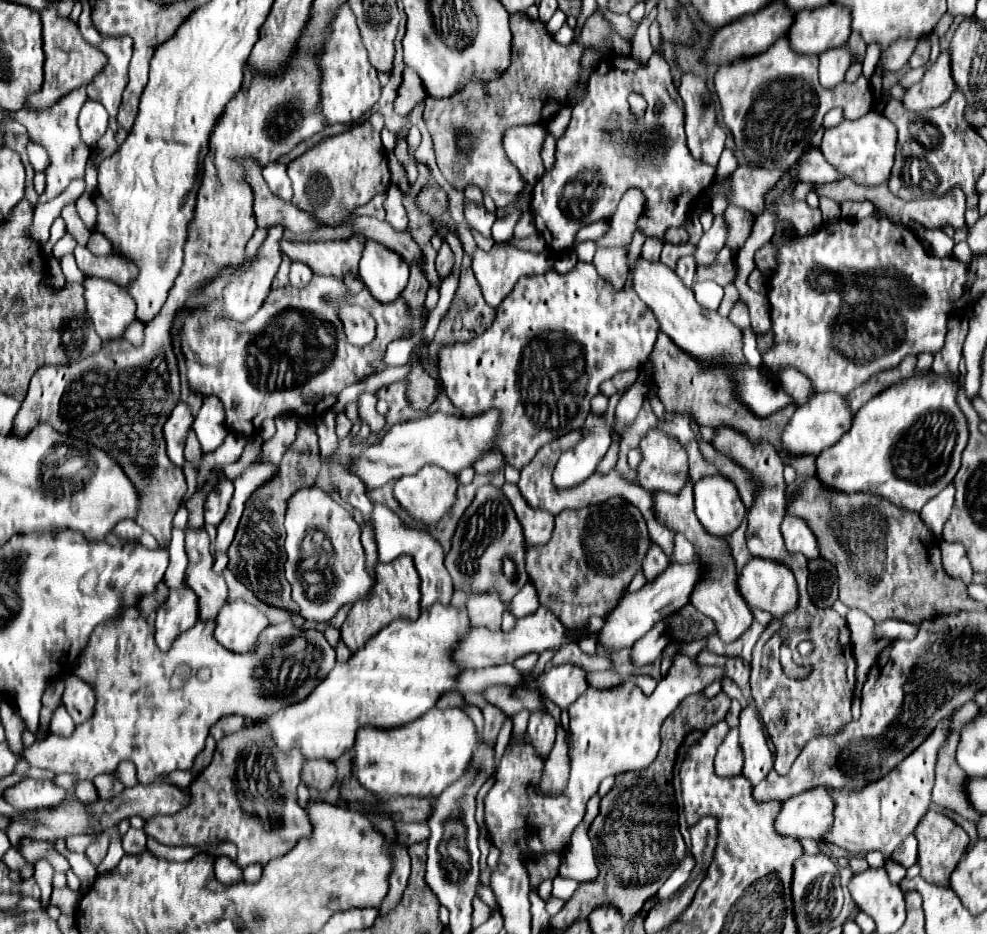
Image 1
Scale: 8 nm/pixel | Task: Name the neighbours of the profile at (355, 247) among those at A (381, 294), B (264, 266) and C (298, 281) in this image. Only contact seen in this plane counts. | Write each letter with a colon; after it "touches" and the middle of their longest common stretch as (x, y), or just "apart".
A: touches (359, 259)
B: touches (279, 246)
C: touches (305, 264)

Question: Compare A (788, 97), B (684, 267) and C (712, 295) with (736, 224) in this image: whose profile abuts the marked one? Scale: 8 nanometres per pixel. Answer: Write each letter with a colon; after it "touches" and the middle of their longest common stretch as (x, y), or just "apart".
A: apart
B: apart
C: apart

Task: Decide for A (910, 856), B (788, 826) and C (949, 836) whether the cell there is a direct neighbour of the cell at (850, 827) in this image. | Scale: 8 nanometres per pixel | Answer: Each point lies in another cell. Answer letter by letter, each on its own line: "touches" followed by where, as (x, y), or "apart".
A: touches (902, 843)
B: touches (833, 814)
C: touches (920, 820)

